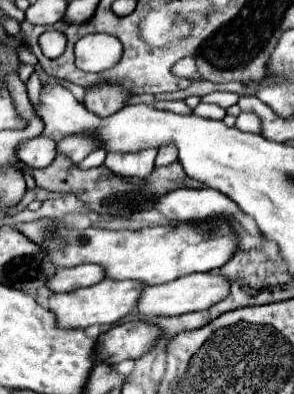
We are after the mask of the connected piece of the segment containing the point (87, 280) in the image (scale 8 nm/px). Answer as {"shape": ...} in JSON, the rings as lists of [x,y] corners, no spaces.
{"shape":[[[80,264],[74,268],[62,268],[56,278],[48,280],[48,288],[54,292],[72,292],[82,286],[94,286],[104,280],[104,268],[98,264]]]}

